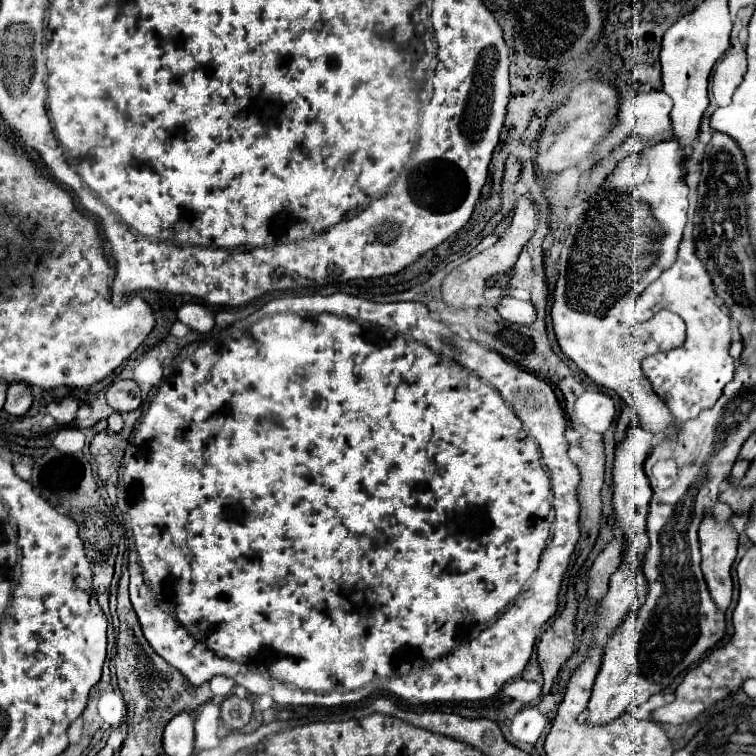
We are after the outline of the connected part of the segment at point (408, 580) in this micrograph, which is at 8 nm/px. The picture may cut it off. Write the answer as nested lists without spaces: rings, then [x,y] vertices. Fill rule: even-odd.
[[[348,293],[273,299],[247,319],[236,321],[222,330],[218,339],[190,343],[176,357],[175,362],[177,364],[172,376],[160,383],[156,395],[152,397],[148,413],[140,421],[128,453],[124,455],[120,468],[123,471],[119,470],[119,481],[123,481],[122,477],[126,473],[126,479],[138,487],[126,489],[126,503],[130,507],[124,520],[129,597],[148,643],[162,659],[176,667],[192,685],[202,685],[216,675],[224,675],[234,679],[236,685],[246,687],[252,695],[268,693],[278,705],[326,707],[356,703],[374,691],[390,691],[406,701],[420,703],[480,701],[494,697],[506,681],[518,677],[524,671],[534,651],[540,627],[548,623],[550,617],[558,611],[558,591],[562,577],[580,539],[580,503],[576,495],[580,473],[568,457],[568,441],[564,439],[566,415],[546,381],[504,361],[504,357],[500,357],[496,351],[482,349],[476,341],[466,341],[456,333],[450,333],[446,323],[430,317],[430,311],[424,303],[376,303],[364,297],[352,297]],[[530,576],[532,584],[520,593],[522,585]],[[472,627],[478,627],[482,633],[478,637],[466,639]],[[336,683],[348,689],[348,693],[334,691]]]

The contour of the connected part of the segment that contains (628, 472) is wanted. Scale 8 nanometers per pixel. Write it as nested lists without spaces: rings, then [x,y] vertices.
[[[636,415],[630,423],[628,435],[626,439],[616,447],[616,457],[614,457],[614,469],[612,469],[612,481],[614,481],[614,511],[616,511],[616,521],[620,523],[622,531],[628,537],[628,551],[626,551],[626,561],[632,563],[634,569],[634,579],[636,579],[636,593],[638,599],[642,603],[644,593],[646,593],[646,581],[644,581],[644,573],[640,573],[640,565],[642,565],[642,557],[644,551],[648,549],[648,535],[646,535],[646,517],[648,517],[648,505],[652,499],[652,487],[650,481],[644,473],[644,459],[650,455],[652,451],[652,441],[654,435],[648,433],[642,423],[640,417]]]

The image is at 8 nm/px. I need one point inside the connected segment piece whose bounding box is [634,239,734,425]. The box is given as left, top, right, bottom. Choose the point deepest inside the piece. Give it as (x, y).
(690, 378)

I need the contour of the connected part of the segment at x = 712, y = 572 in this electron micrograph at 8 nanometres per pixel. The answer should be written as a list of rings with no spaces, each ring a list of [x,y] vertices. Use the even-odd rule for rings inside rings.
[[[704,515],[700,523],[700,551],[702,551],[702,573],[708,583],[714,603],[726,611],[732,599],[732,577],[730,567],[736,559],[738,533],[730,521],[718,523],[712,515]]]

